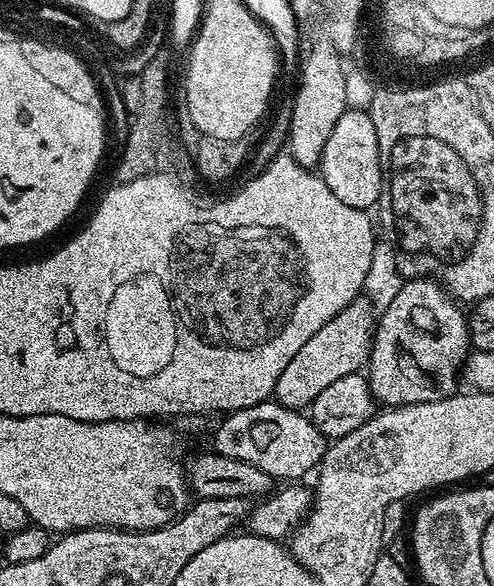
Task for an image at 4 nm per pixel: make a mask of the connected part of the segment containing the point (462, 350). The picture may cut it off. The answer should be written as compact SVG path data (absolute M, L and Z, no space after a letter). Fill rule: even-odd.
M409 278L402 283L399 294L395 294L395 298L391 301L391 306L387 306L387 310L380 313L379 319L376 321L373 334L373 348L369 352L367 361L369 388L373 391L373 399L378 405L384 406L386 409L400 408L406 404L435 402L436 400L446 400L449 396L458 395L457 380L459 384L459 373L462 371L463 365L471 351L470 321L467 319L467 315L465 316L463 309L465 308L436 279Z

